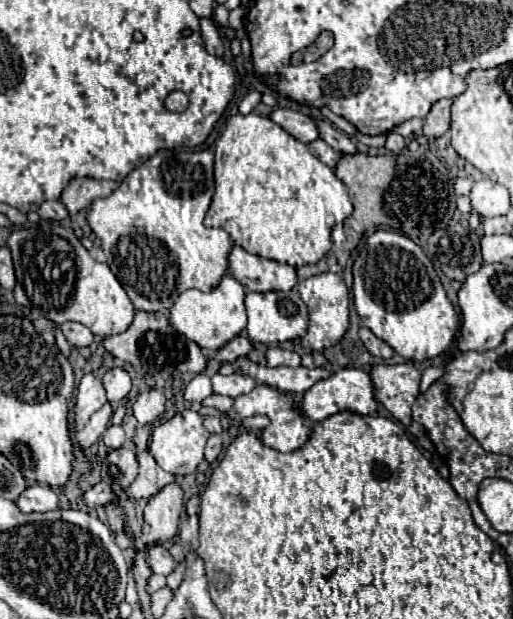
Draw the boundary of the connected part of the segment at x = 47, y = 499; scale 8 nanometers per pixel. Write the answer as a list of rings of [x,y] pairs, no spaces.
[[[34,484],[24,490],[24,496],[16,502],[22,512],[52,512],[58,508],[58,496],[54,494],[52,488]]]

